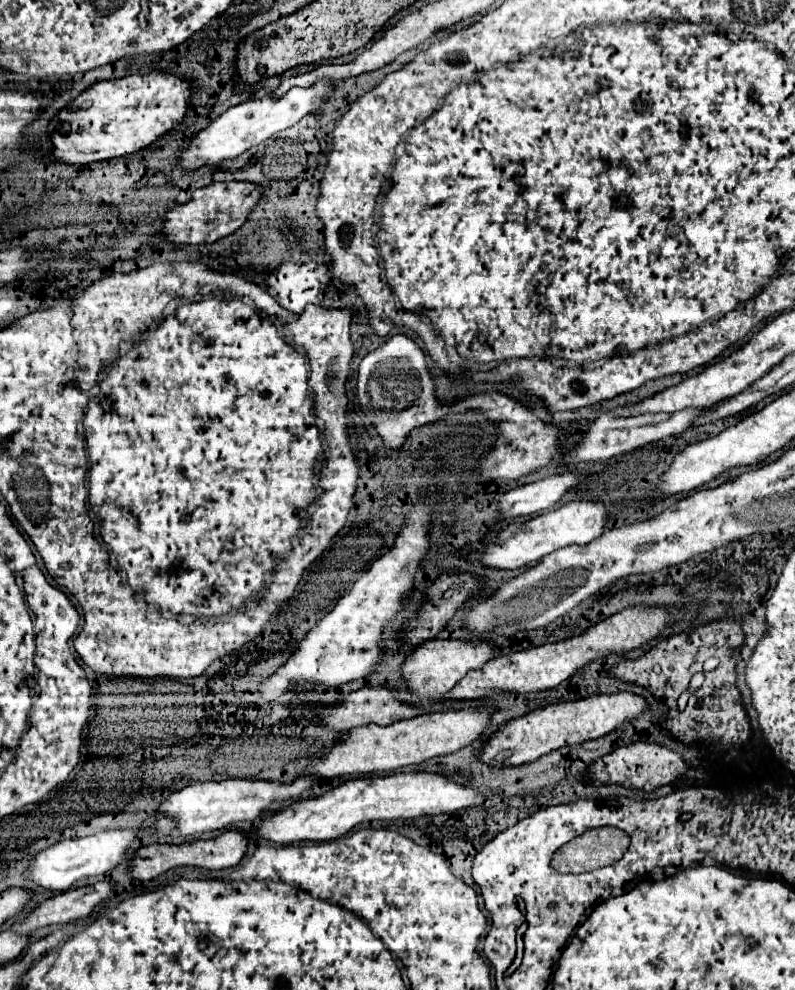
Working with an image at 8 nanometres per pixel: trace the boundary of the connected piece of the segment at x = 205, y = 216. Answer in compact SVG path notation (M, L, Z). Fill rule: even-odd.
M217 182L193 192L191 200L165 214L163 234L177 244L215 242L241 228L251 210L263 200L263 188L253 182Z

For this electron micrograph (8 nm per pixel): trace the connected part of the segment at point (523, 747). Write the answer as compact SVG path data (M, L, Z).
M617 692L617 694L593 694L589 698L573 700L573 702L559 702L539 710L529 712L523 718L507 722L495 736L483 746L481 758L485 764L491 766L517 766L525 762L533 762L539 756L549 754L561 746L581 744L587 740L601 738L623 724L635 720L643 712L649 710L649 702L643 696L631 692Z

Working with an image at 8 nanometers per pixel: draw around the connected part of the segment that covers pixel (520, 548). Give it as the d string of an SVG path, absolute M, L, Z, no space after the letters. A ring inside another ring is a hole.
M569 502L553 512L541 514L531 518L529 522L523 524L509 524L497 538L497 542L491 542L481 558L483 564L487 566L497 566L497 568L519 568L525 564L531 564L535 560L541 560L553 550L559 550L563 546L571 544L589 544L597 536L605 532L605 526L609 524L611 514L605 504L599 502Z

